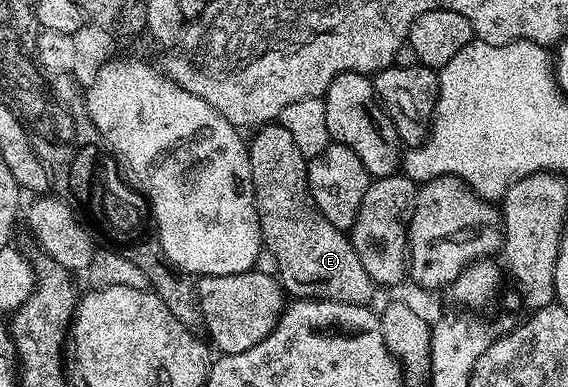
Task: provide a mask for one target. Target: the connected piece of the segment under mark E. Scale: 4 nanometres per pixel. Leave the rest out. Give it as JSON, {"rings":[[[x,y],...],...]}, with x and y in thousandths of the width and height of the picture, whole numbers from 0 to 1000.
{"rings":[[[468,320],[451,339],[444,359],[437,359],[438,421],[442,424],[442,455],[449,486],[449,517],[452,519],[452,556],[460,581],[460,623],[465,643],[475,651],[489,672],[489,703],[495,747],[504,762],[518,773],[567,770],[585,780],[609,780],[627,791],[641,791],[655,783],[660,734],[653,713],[646,713],[646,693],[625,651],[616,607],[609,597],[590,589],[569,548],[555,527],[555,517],[544,494],[544,424],[535,398],[519,372],[512,341],[493,320]]]}

